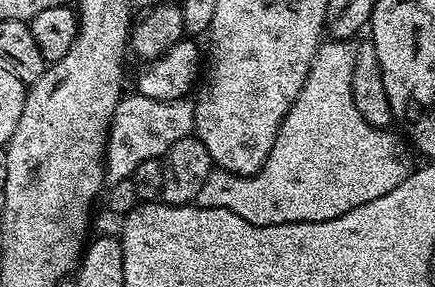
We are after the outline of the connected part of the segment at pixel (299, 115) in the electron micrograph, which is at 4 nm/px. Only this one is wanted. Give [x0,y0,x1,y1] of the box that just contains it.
[195,39,413,226]

